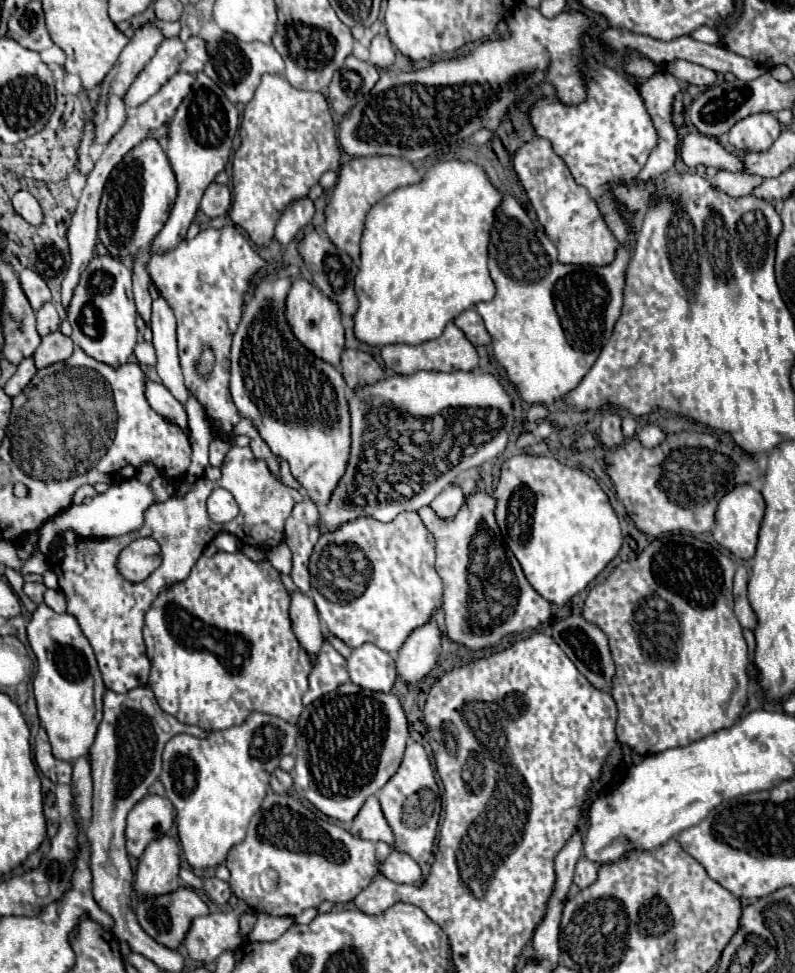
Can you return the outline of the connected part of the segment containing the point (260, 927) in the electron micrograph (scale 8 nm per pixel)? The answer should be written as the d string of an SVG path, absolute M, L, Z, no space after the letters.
M258 914L258 922L248 936L252 942L272 942L280 938L292 926L292 918L274 918L268 914Z

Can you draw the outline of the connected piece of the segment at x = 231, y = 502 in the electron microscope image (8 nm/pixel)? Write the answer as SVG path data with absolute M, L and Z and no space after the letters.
M217 488L209 496L207 512L215 523L226 523L234 519L239 513L239 507L230 492L223 488Z

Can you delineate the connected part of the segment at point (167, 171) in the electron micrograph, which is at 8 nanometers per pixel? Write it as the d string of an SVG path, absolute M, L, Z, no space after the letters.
M146 138L122 158L122 162L112 170L106 182L98 210L98 238L114 258L134 256L136 252L146 248L162 230L174 200L176 176L172 174L168 156L156 138Z

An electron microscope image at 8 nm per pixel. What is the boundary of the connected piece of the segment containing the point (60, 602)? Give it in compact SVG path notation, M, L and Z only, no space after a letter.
M46 590L44 602L54 610L54 612L66 612L66 598L62 590Z

